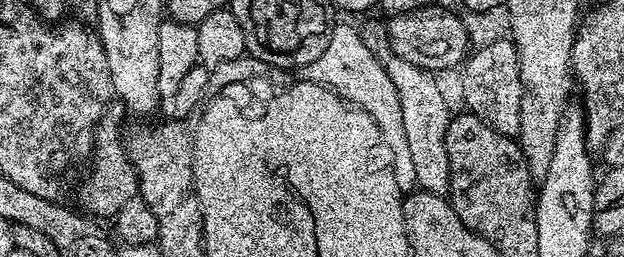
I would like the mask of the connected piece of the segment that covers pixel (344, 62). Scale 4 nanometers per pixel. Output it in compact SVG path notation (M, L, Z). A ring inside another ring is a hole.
M337 23L332 29L332 37L322 50L319 58L314 58L302 69L302 76L307 83L321 84L324 88L331 88L337 92L343 100L357 106L365 103L371 92L377 92L380 96L385 96L390 102L396 100L396 91L384 67L374 58L374 54L366 46L366 42L360 37L359 31L348 24Z

